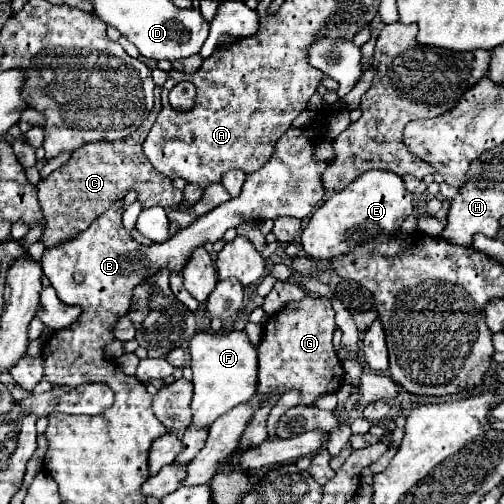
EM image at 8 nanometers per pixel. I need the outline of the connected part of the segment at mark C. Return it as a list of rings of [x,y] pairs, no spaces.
[[[156,86],[154,89],[155,105],[145,124],[137,128],[137,132],[129,134],[125,140],[115,140],[115,142],[89,142],[77,148],[67,164],[51,172],[47,178],[43,178],[37,186],[39,190],[39,204],[41,210],[47,218],[47,226],[43,232],[43,242],[45,246],[57,246],[59,242],[65,242],[73,238],[75,234],[83,232],[89,228],[89,224],[103,214],[117,198],[125,194],[117,186],[117,182],[137,182],[137,192],[139,200],[143,202],[145,208],[149,206],[161,206],[161,208],[175,208],[181,202],[183,192],[177,190],[171,184],[171,178],[163,176],[157,172],[151,162],[143,156],[143,140],[149,134],[155,118],[161,110],[161,93],[163,87]]]

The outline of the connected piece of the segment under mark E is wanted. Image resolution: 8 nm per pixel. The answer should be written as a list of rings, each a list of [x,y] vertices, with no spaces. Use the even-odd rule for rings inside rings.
[[[373,170],[365,176],[359,176],[345,190],[329,194],[323,206],[319,206],[315,214],[305,222],[301,232],[301,244],[311,258],[329,260],[335,254],[353,250],[371,234],[395,234],[401,228],[403,220],[411,214],[413,194],[407,192],[403,178],[395,172]]]

